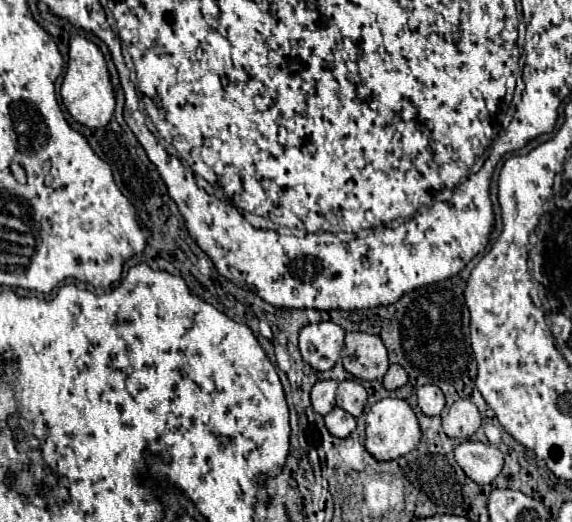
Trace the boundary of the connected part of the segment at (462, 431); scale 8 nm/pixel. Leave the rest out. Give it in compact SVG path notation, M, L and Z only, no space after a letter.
M458 400L450 406L446 416L442 416L444 432L450 438L470 438L480 428L480 412L470 400Z

